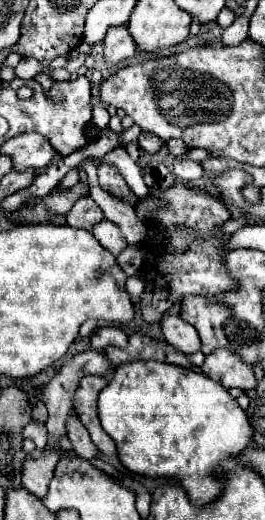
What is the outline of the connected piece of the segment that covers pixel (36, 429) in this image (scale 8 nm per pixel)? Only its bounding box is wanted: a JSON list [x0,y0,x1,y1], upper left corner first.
[23,423,47,449]

